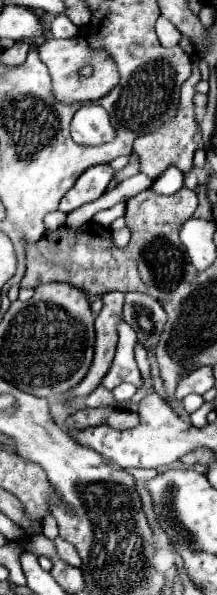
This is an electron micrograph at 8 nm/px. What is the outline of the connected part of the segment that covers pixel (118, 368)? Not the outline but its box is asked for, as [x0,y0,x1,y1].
[102,321,140,389]

